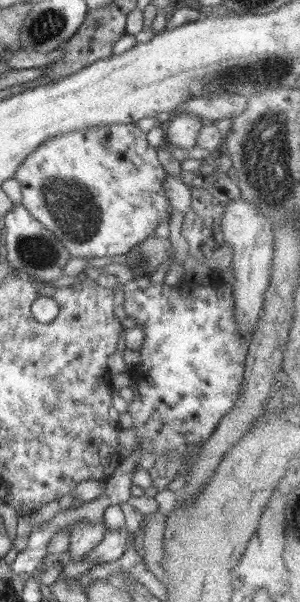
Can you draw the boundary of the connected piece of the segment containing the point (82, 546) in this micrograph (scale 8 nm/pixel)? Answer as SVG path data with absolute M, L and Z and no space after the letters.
M85 521L74 523L69 531L68 553L70 554L70 564L78 563L82 556L88 554L100 541L104 532L108 530L103 521L100 524L90 524Z

